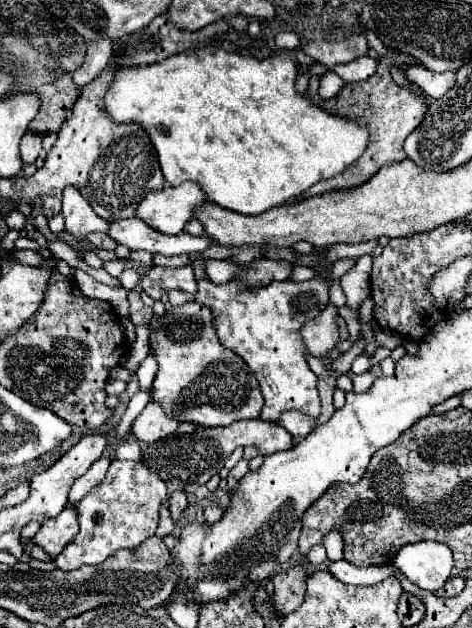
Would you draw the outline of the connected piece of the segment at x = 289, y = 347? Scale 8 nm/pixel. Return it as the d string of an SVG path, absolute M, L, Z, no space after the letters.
M196 279L196 301L210 307L218 341L238 353L252 369L264 395L264 407L260 419L276 423L280 413L296 409L304 415L320 415L320 399L316 391L318 377L308 367L308 349L300 337L300 327L328 303L330 283L324 279L312 279L306 283L276 281L270 285L242 287L240 281L214 285L208 279Z

